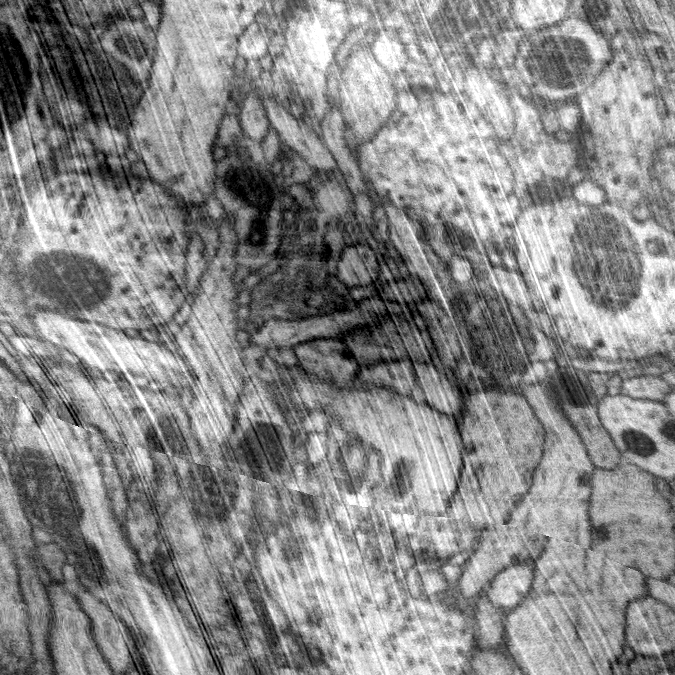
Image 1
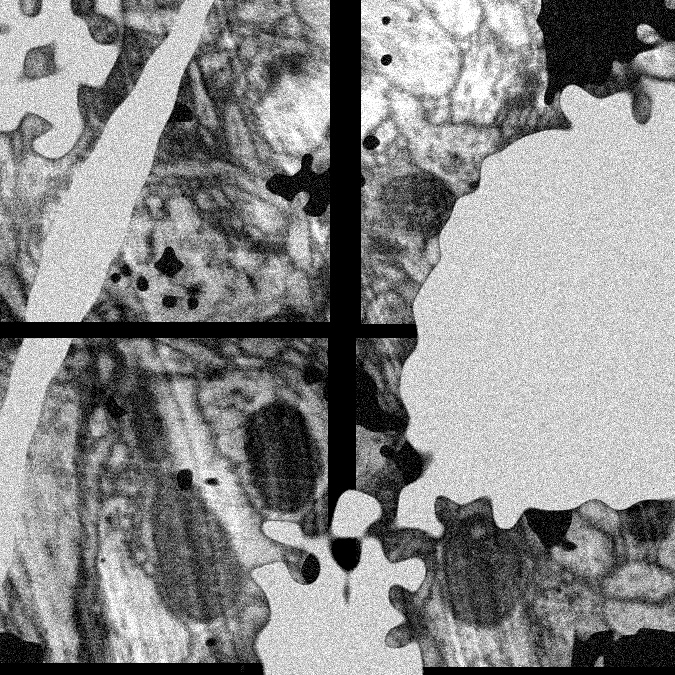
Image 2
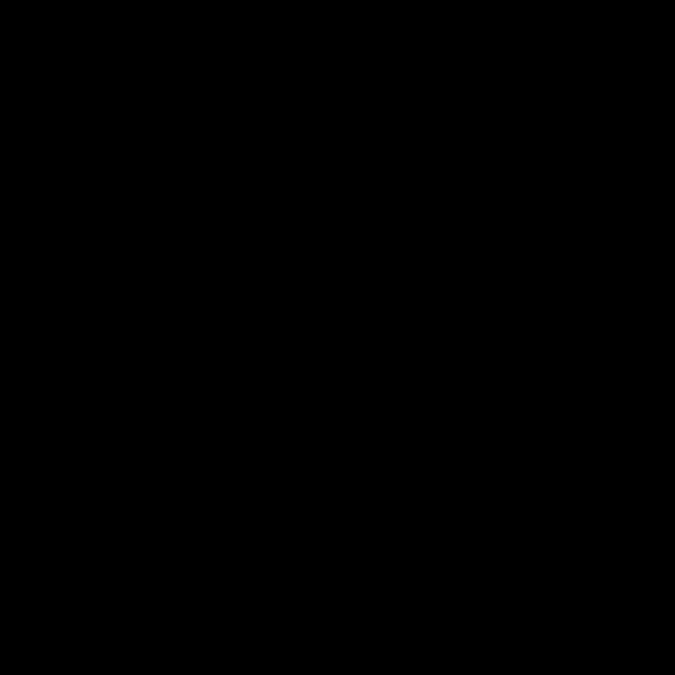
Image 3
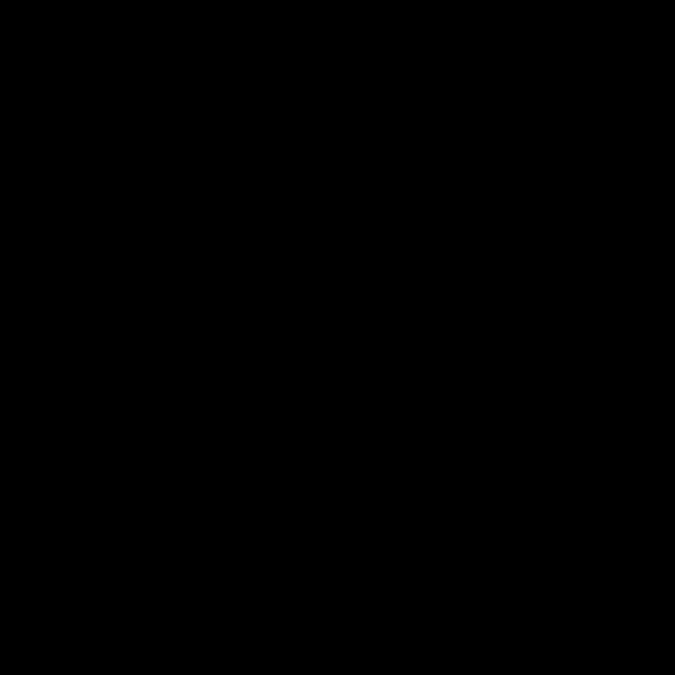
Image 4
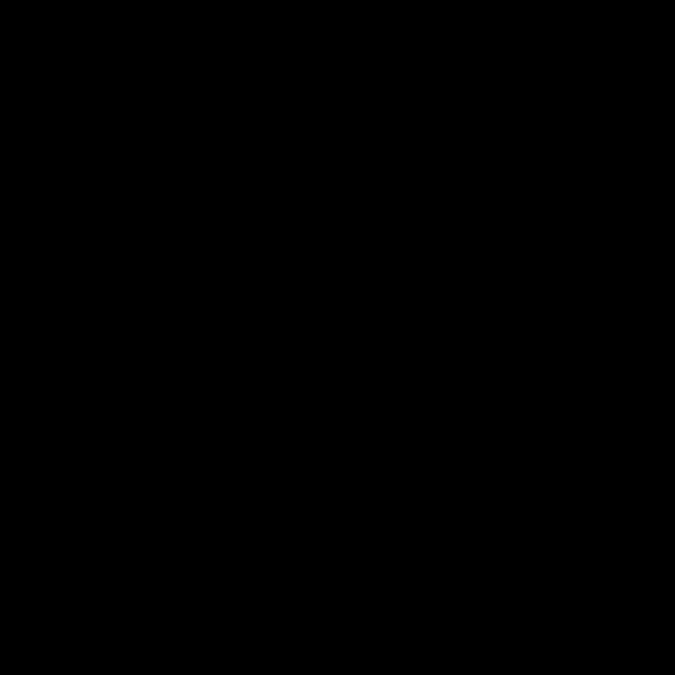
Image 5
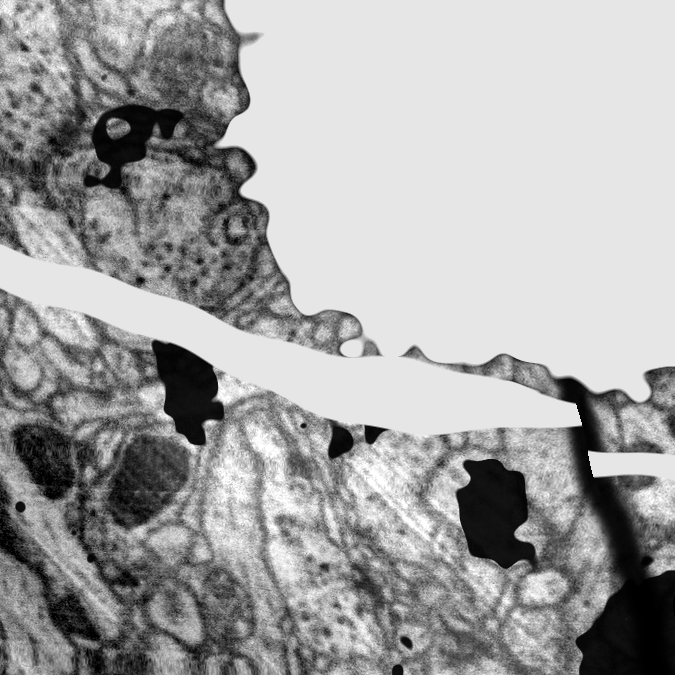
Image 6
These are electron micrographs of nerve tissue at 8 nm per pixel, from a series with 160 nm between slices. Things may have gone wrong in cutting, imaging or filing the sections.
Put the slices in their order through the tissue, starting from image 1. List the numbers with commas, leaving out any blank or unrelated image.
1, 6, 2

